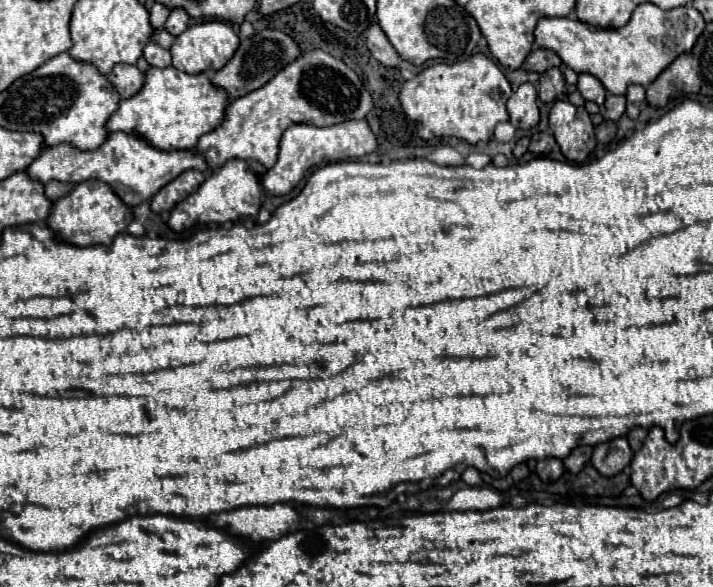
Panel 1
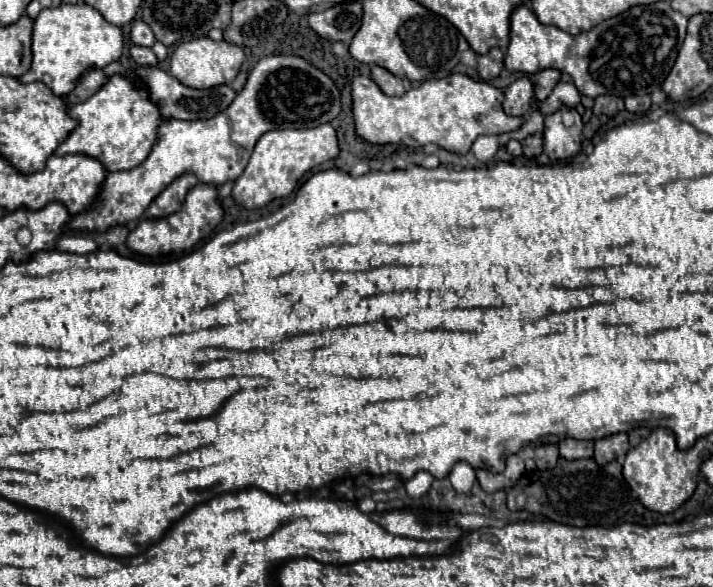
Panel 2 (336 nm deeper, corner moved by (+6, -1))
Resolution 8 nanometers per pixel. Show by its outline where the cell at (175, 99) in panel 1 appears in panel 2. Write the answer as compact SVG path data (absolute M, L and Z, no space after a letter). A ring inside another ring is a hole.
M113 75L87 101L71 105L69 107L69 117L73 117L77 121L77 127L55 149L55 155L85 155L85 157L93 157L93 159L101 161L101 165L109 173L127 171L127 169L133 169L133 165L139 165L141 161L145 161L145 157L149 155L149 149L153 147L153 137L157 137L157 125L163 121L161 117L157 117L157 107L149 105L149 101L145 101L145 89L133 89L133 85L129 85L129 81L125 81L125 77L121 77L121 75Z

